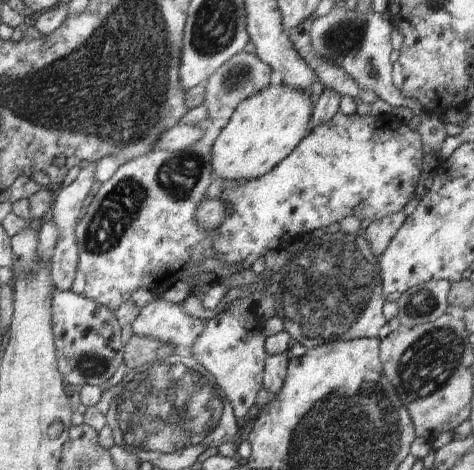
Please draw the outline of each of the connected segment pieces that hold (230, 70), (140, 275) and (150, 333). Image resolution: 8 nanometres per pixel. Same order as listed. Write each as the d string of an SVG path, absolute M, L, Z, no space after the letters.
M244 51L232 56L230 60L226 60L226 64L222 64L206 81L202 106L207 109L208 118L228 120L240 102L270 86L272 71L268 63L262 62L258 56L252 53Z
M205 140L196 142L194 146L186 148L186 150L180 150L180 152L170 152L170 151L159 151L158 149L152 148L146 154L142 156L136 156L134 160L130 160L118 167L118 170L106 181L103 182L98 190L98 193L94 196L90 205L86 208L86 213L84 216L78 220L75 235L77 238L77 243L79 246L79 262L76 271L76 276L71 288L72 292L78 294L78 296L85 296L90 300L94 300L96 304L104 305L108 310L115 311L120 308L124 302L132 299L132 293L138 288L146 288L155 297L160 295L160 293L166 292L170 286L184 280L187 270L192 268L198 268L204 260L208 258L216 258L214 254L214 248L212 248L212 238L210 238L210 231L200 228L196 224L196 208L198 204L204 202L206 199L206 191L210 182L212 182L212 166L210 166L210 160L212 160L212 143L211 140Z
M155 298L140 309L132 322L133 334L146 338L164 339L174 350L192 348L206 328L206 321L186 313L183 302L174 304Z

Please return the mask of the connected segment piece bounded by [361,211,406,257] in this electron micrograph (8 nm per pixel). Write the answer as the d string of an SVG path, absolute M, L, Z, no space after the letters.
M397 212L380 220L374 220L365 230L361 231L363 237L369 242L370 252L374 256L382 255L405 220L404 212Z

